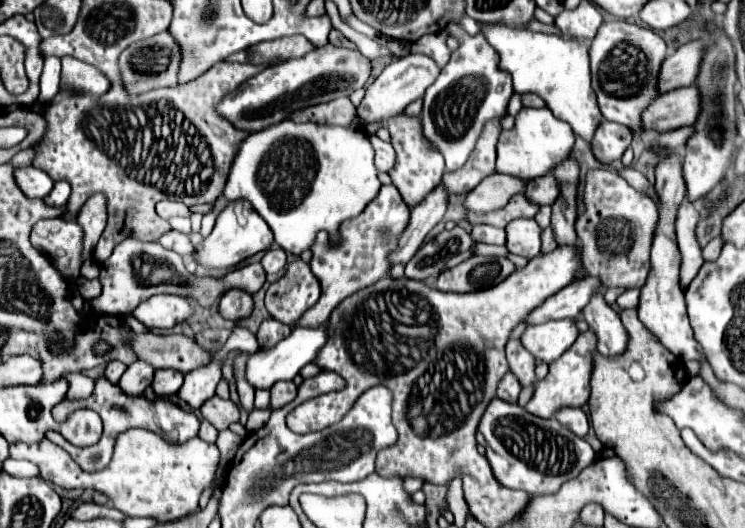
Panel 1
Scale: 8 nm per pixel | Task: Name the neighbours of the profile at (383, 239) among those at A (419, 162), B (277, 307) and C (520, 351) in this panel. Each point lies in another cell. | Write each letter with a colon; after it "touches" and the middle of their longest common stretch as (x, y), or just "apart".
A: touches (401, 196)
B: touches (320, 292)
C: apart

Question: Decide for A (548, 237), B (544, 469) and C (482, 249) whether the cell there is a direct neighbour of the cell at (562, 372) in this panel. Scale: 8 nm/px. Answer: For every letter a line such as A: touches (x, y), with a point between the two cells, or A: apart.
A: apart
B: touches (536, 414)
C: apart

